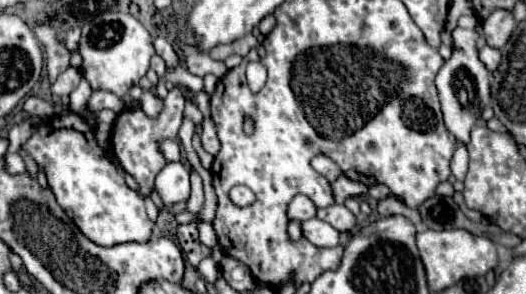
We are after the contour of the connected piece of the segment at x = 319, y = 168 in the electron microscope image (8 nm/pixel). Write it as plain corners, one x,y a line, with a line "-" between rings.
316,156
316,158
312,158
312,168
316,172
320,172
322,176
326,176
328,182
334,182
342,174
340,168
328,156

